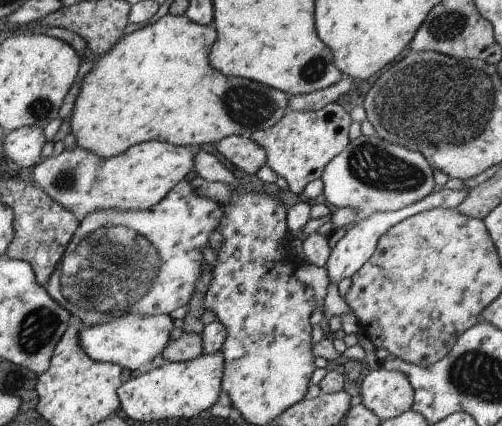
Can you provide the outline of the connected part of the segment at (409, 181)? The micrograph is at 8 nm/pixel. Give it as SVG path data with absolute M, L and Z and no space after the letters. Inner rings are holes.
M376 134L360 135L350 140L347 146L329 161L322 170L320 180L325 202L335 208L349 207L356 212L357 219L375 213L398 211L421 200L437 188L431 175L432 167L417 151L407 150L384 141Z

